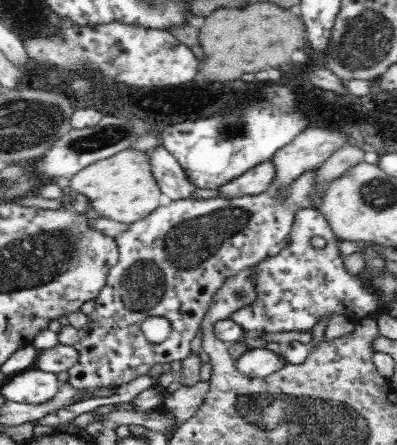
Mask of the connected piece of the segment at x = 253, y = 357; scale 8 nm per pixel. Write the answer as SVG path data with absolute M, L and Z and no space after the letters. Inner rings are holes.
M248 349L236 359L237 371L249 378L265 378L268 375L282 370L286 366L286 359L269 349Z

